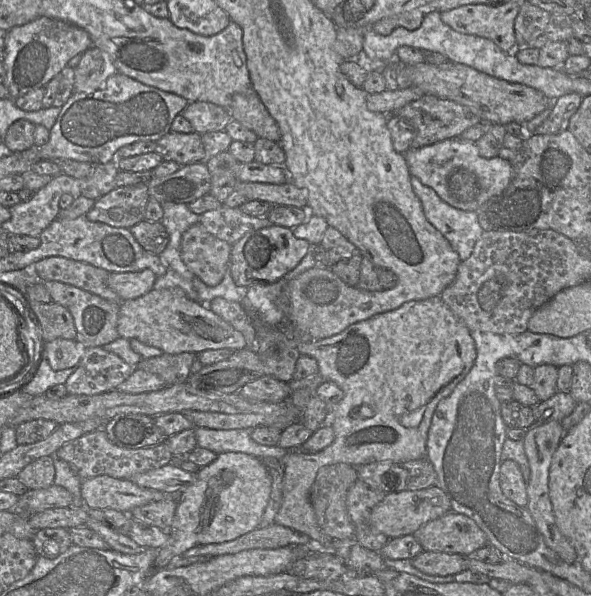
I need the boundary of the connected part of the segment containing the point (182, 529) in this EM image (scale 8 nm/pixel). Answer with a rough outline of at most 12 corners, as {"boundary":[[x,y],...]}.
{"boundary":[[217,454],[178,495],[155,567],[259,527],[261,459]]}

